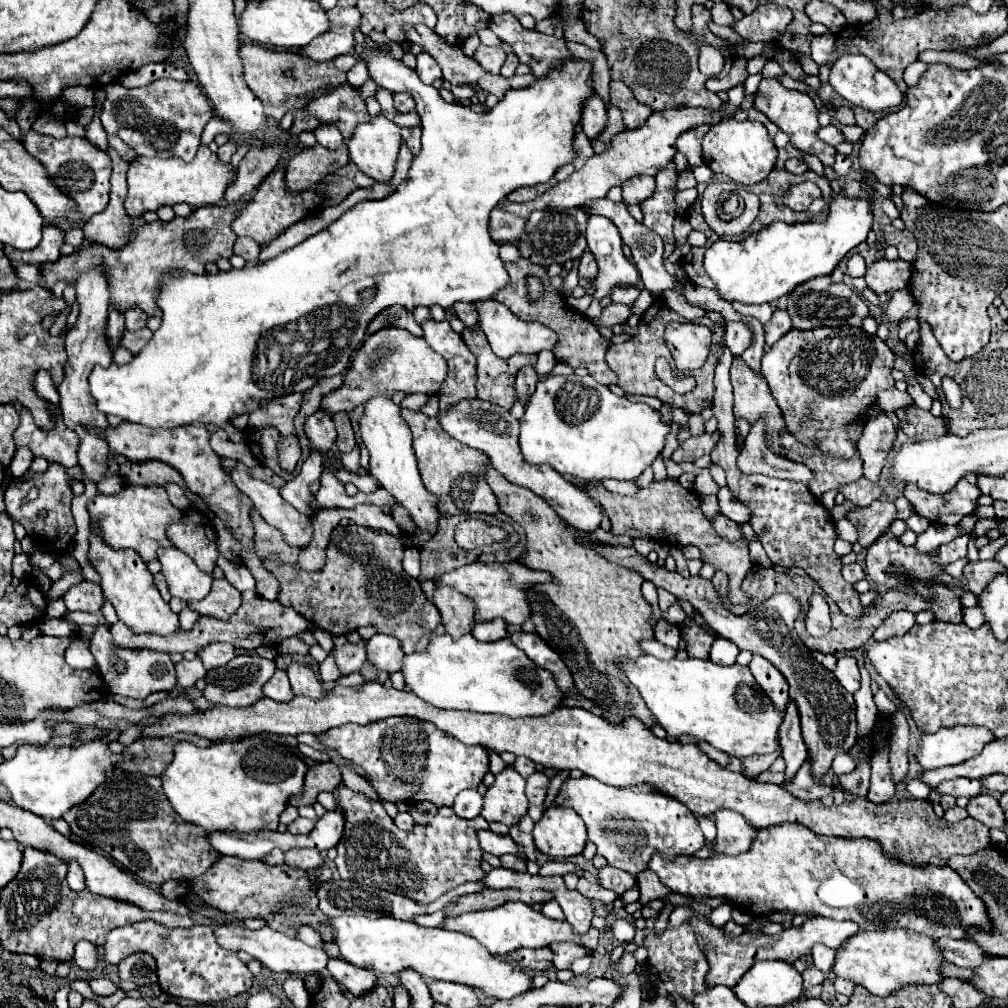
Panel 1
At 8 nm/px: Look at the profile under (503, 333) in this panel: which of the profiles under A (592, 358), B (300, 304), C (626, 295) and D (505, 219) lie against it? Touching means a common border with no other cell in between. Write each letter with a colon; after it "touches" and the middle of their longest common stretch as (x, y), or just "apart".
A: touches (529, 321)
B: touches (484, 300)
C: apart
D: apart

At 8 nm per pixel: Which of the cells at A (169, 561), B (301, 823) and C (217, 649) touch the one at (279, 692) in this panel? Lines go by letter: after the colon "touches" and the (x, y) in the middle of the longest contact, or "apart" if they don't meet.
A: apart
B: apart
C: apart

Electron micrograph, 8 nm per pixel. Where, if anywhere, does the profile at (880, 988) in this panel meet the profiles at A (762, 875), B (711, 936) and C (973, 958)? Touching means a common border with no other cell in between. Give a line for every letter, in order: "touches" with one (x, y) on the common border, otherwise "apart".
A: touches (899, 928)
B: touches (846, 940)
C: touches (938, 949)

